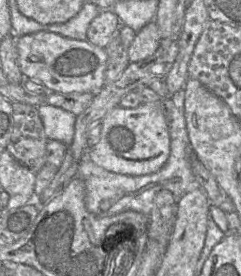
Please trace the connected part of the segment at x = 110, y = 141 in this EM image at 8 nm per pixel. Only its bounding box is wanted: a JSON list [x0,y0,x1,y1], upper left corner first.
[88,100,170,176]

